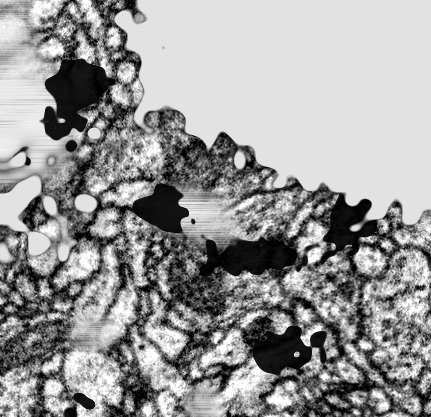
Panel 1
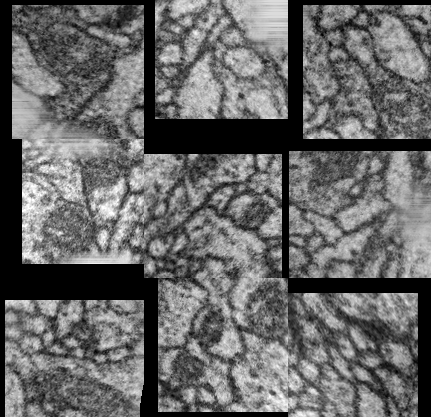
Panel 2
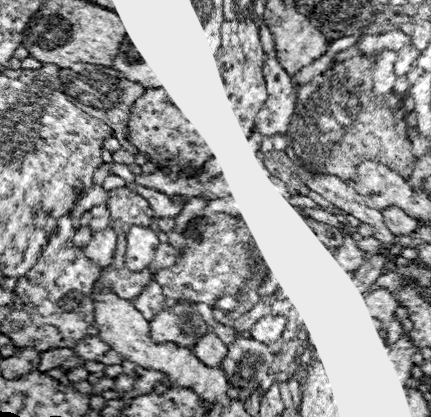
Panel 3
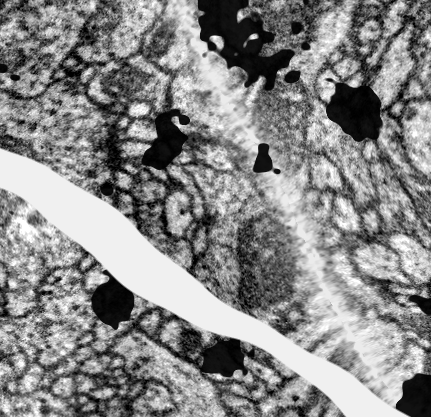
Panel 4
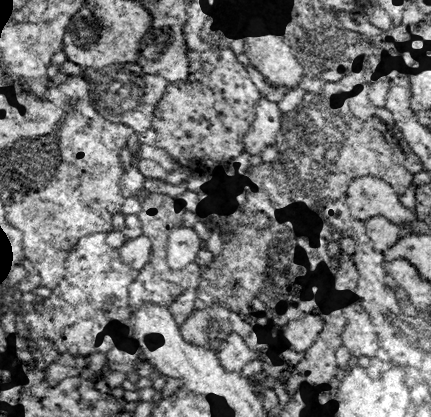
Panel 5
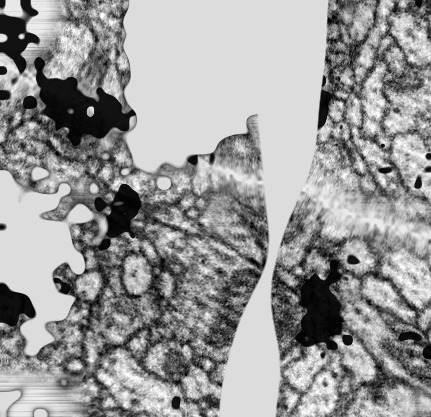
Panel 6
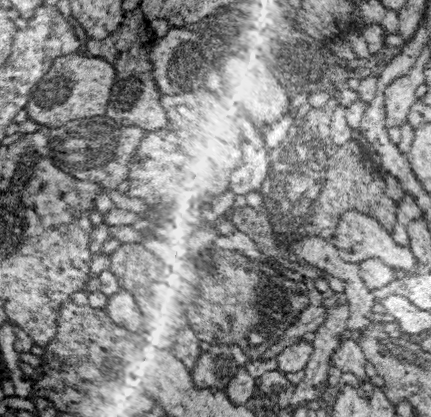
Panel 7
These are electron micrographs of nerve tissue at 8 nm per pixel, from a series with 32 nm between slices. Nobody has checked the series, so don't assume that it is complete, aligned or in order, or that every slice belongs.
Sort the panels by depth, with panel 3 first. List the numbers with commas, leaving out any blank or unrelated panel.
3, 7, 5, 6, 1, 4, 2

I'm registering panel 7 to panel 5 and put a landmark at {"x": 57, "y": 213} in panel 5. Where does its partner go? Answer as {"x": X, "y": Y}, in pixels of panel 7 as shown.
{"x": 33, "y": 278}

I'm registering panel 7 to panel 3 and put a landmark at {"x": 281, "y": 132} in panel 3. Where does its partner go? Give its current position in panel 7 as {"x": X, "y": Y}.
{"x": 257, "y": 192}

